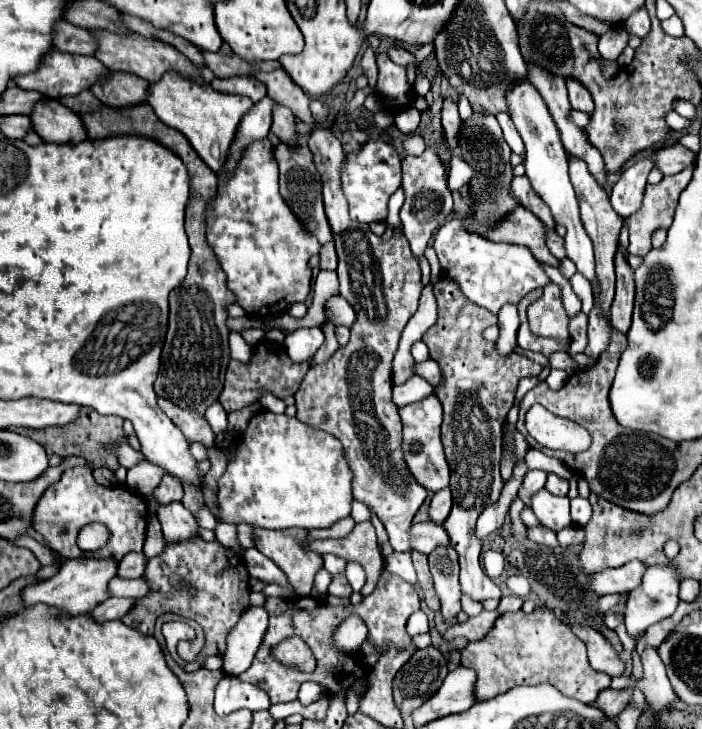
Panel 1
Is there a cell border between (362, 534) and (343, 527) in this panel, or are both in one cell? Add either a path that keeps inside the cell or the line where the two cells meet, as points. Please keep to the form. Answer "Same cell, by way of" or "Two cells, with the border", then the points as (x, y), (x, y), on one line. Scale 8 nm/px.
Two cells, with the border (309, 544), (315, 540), (345, 538), (348, 534), (350, 534), (350, 532), (352, 532), (354, 526), (356, 526), (357, 524)

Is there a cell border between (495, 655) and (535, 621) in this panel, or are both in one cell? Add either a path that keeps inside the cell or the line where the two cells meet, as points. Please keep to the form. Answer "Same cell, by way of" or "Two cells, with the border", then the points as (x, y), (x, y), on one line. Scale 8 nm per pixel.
Same cell, by way of (518, 644)

